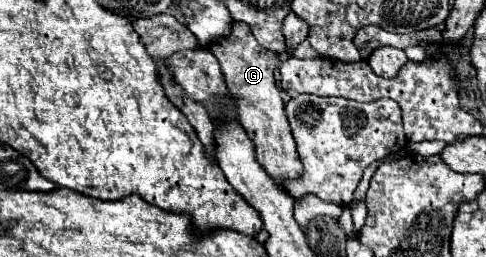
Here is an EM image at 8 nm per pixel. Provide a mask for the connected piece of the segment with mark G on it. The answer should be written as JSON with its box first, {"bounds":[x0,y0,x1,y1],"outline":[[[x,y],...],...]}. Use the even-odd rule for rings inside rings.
{"bounds":[214,21,302,189],"outline":[[[234,21],[234,33],[230,33],[230,41],[226,41],[226,45],[218,45],[218,49],[214,49],[214,57],[220,61],[228,91],[238,97],[238,121],[256,145],[258,163],[266,173],[270,173],[270,179],[274,179],[276,185],[284,189],[288,181],[302,177],[302,163],[296,153],[296,143],[290,133],[284,103],[274,79],[274,69],[280,65],[278,53],[262,49],[250,33],[250,27]]]}

